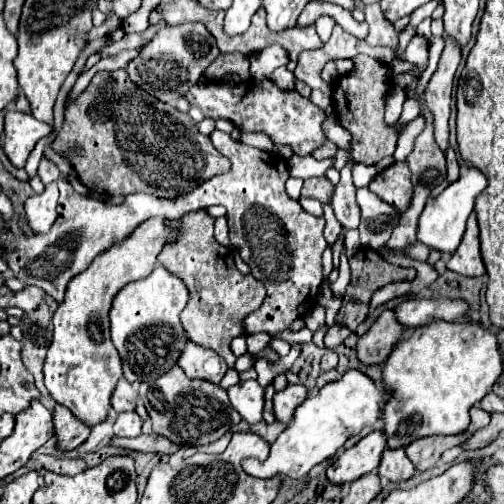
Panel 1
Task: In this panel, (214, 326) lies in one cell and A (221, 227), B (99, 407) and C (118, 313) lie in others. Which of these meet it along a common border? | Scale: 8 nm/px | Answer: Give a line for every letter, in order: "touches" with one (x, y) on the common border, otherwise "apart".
A: touches (214, 235)
B: touches (165, 242)
C: touches (187, 302)

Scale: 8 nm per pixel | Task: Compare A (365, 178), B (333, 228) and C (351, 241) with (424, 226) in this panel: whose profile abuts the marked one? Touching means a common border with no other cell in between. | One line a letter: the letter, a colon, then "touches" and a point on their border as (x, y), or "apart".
A: apart
B: apart
C: apart

